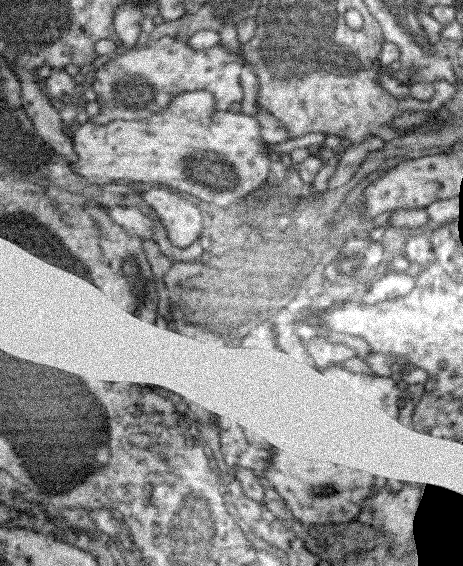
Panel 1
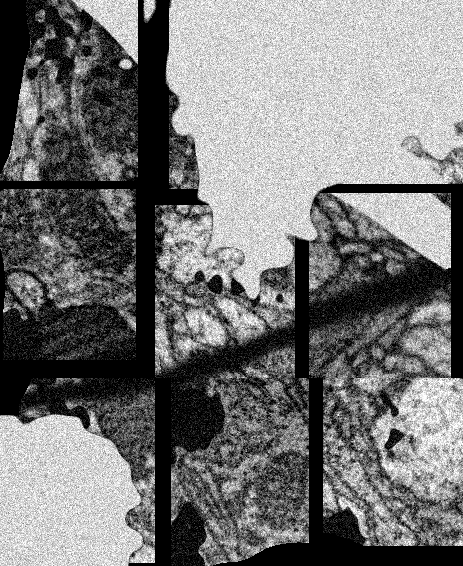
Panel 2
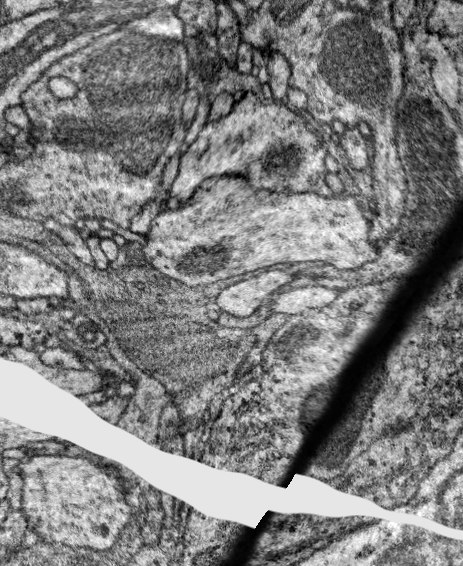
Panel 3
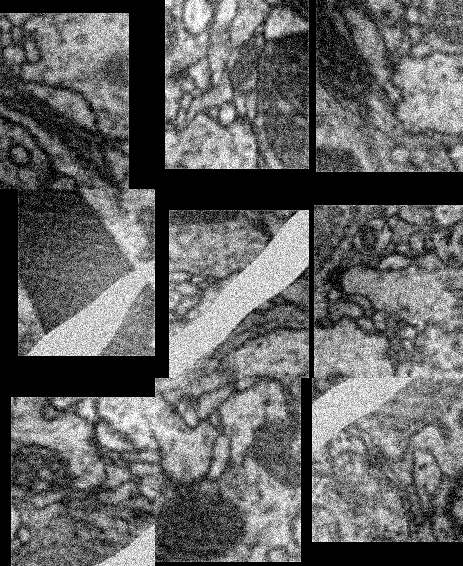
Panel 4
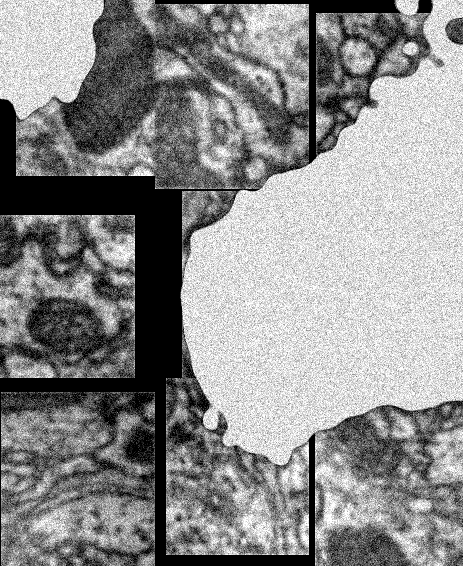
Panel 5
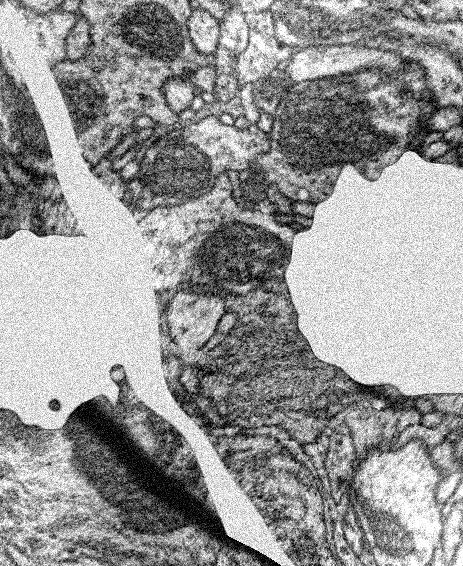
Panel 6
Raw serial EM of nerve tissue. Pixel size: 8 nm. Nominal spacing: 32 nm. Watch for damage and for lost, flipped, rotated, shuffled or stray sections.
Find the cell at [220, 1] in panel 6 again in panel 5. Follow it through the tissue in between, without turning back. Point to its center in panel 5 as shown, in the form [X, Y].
[360, 21]

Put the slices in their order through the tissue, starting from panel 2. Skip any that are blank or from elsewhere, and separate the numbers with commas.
2, 3, 1, 4, 5, 6

